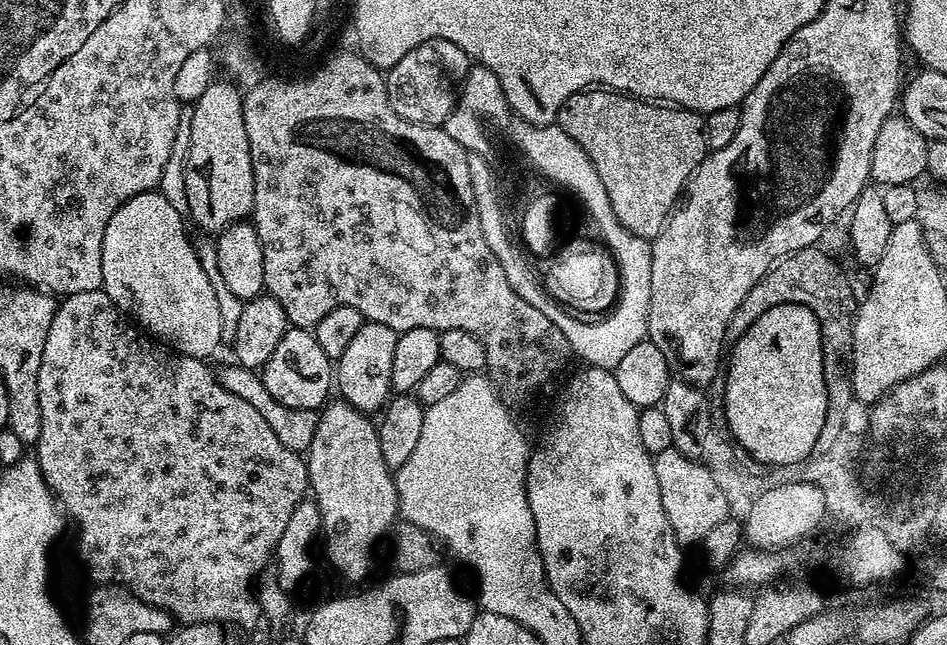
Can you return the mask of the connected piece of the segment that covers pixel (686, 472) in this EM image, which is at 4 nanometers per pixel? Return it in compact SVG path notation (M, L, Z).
M671 447L659 452L652 465L654 474L658 474L662 510L666 510L666 518L670 518L670 530L674 530L680 545L699 545L714 526L729 519L726 497L714 482L710 470L699 459L683 456L678 449Z

